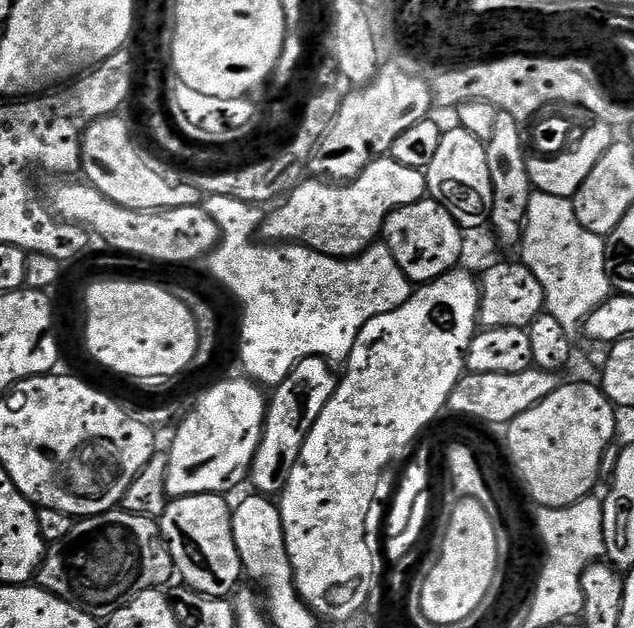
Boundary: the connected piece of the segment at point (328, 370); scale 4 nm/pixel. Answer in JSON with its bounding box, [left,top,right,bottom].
[248,357,338,497]

